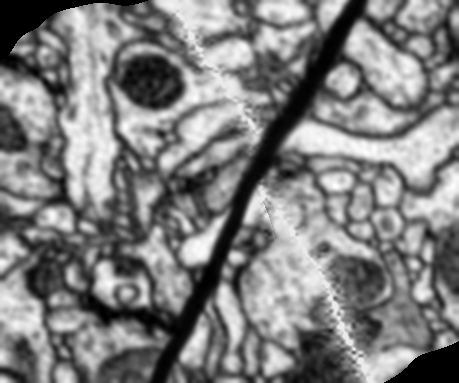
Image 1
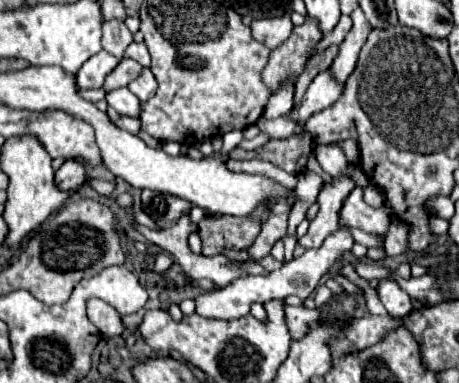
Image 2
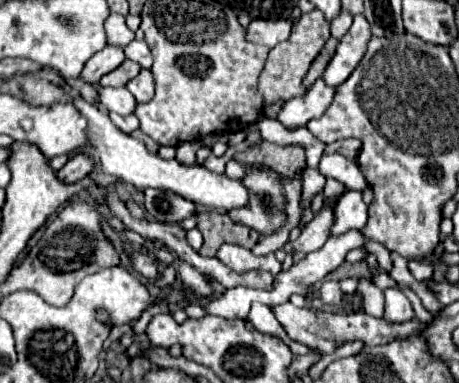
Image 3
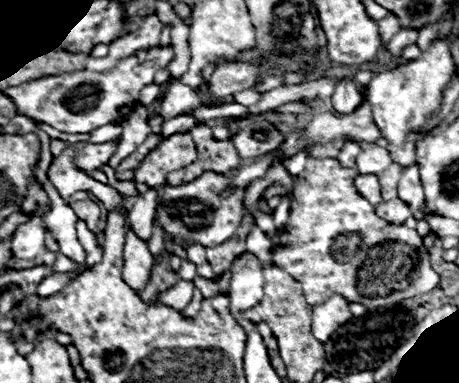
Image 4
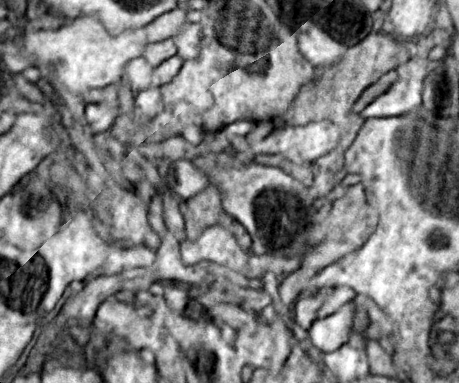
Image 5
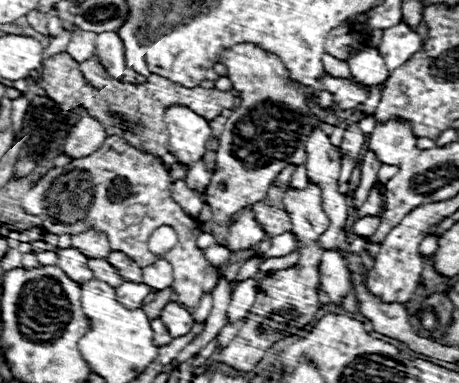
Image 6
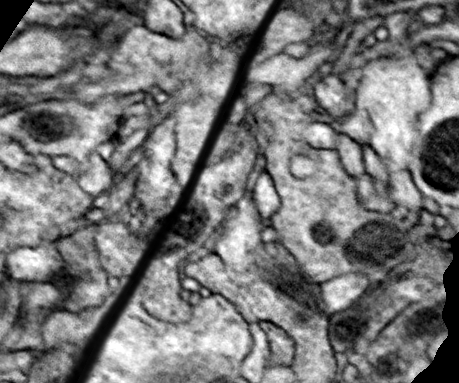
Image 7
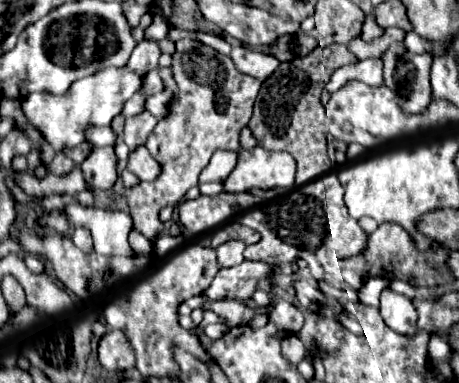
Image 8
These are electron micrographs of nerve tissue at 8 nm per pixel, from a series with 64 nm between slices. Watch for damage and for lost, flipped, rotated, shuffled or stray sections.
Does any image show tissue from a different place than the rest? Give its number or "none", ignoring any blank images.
none

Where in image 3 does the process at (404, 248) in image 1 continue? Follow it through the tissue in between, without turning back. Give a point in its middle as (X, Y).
(118, 5)

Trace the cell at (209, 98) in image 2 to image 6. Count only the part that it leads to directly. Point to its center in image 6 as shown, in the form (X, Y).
(122, 191)

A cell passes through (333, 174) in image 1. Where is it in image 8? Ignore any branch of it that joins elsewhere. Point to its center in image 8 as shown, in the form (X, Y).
(100, 137)

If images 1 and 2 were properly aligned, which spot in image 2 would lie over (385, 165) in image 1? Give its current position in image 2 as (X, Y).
(83, 93)

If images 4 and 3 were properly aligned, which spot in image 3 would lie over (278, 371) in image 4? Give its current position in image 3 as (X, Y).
(338, 40)

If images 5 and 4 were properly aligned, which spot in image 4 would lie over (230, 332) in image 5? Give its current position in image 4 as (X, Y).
(93, 135)

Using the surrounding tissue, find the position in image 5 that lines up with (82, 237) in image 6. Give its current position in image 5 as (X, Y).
(200, 35)

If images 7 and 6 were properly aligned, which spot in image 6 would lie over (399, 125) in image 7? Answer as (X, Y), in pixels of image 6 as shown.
(98, 315)

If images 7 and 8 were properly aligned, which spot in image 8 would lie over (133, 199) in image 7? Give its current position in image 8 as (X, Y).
(284, 274)

